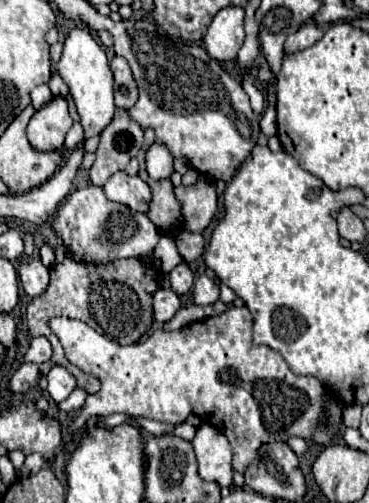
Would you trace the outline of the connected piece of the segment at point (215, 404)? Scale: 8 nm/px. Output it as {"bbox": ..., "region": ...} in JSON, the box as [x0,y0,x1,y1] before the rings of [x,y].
{"bbox":[49,306,341,472],"region":[[[231,306],[221,316],[203,318],[173,332],[155,330],[149,338],[131,346],[119,346],[117,342],[89,328],[85,322],[73,318],[55,316],[49,320],[49,328],[59,338],[69,362],[101,380],[101,390],[97,394],[87,396],[81,413],[70,425],[72,437],[82,431],[91,416],[108,416],[115,412],[123,412],[129,418],[149,418],[179,424],[189,414],[197,414],[199,418],[211,422],[217,428],[223,426],[223,434],[233,446],[233,470],[245,472],[245,468],[255,460],[255,452],[265,442],[285,442],[289,436],[301,436],[309,444],[327,444],[333,438],[333,434],[327,428],[321,428],[319,422],[329,420],[333,426],[341,422],[339,410],[329,406],[329,402],[323,398],[323,386],[317,378],[297,376],[289,370],[289,366],[277,350],[269,346],[253,346],[253,316],[245,306]]]}

